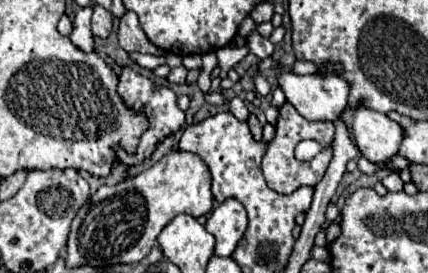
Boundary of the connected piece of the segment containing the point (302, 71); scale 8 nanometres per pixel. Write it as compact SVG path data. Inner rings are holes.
M296 59L290 71L296 73L296 75L308 75L308 73L316 73L318 69L316 69L316 65L310 63L310 61L298 61L298 59Z

